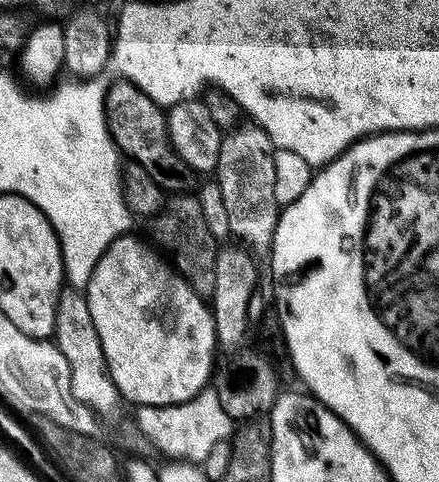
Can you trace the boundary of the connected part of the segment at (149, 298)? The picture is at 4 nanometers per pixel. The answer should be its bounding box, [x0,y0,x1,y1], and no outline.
[84,233,216,407]

